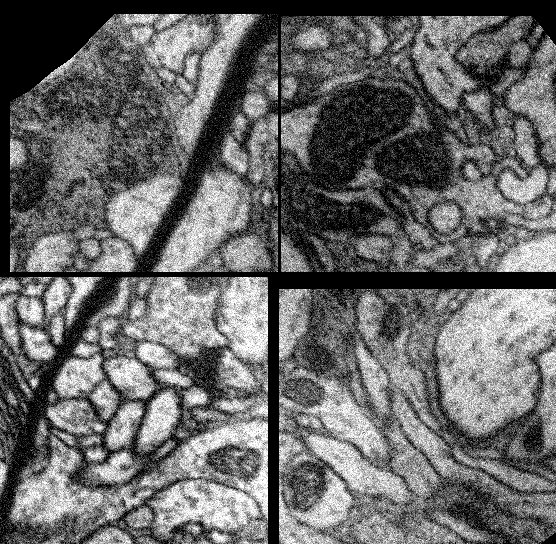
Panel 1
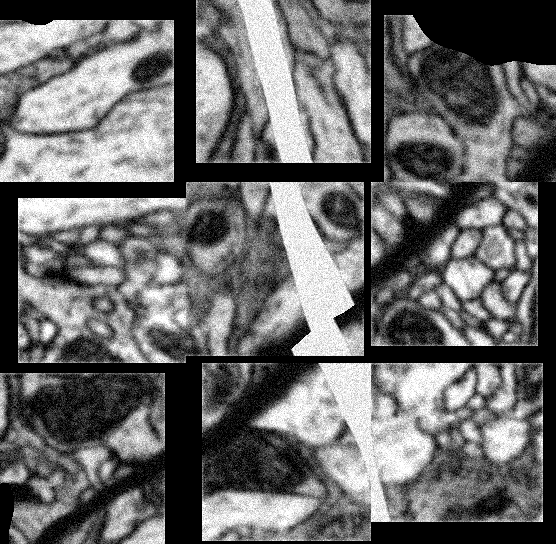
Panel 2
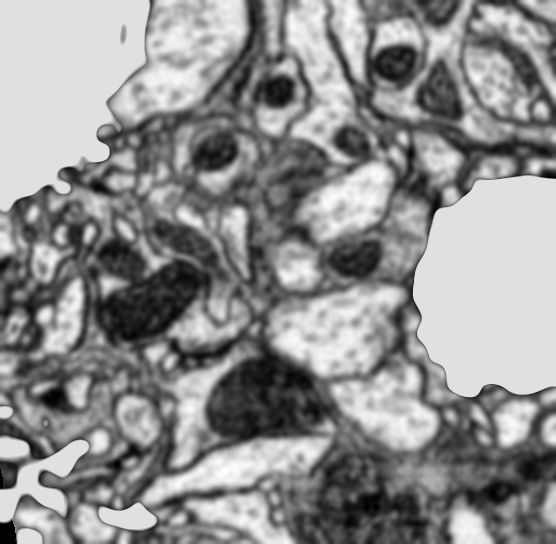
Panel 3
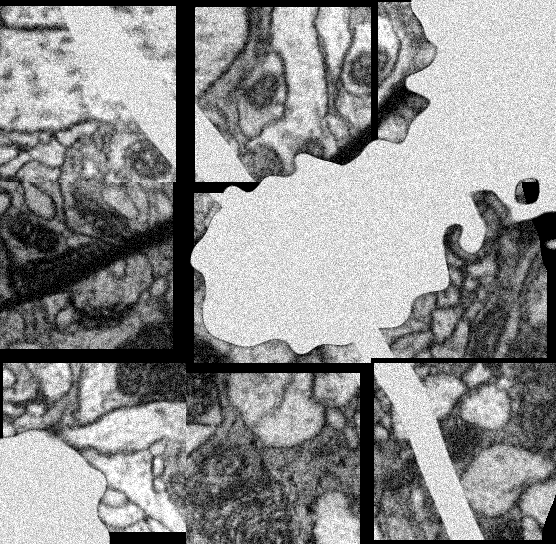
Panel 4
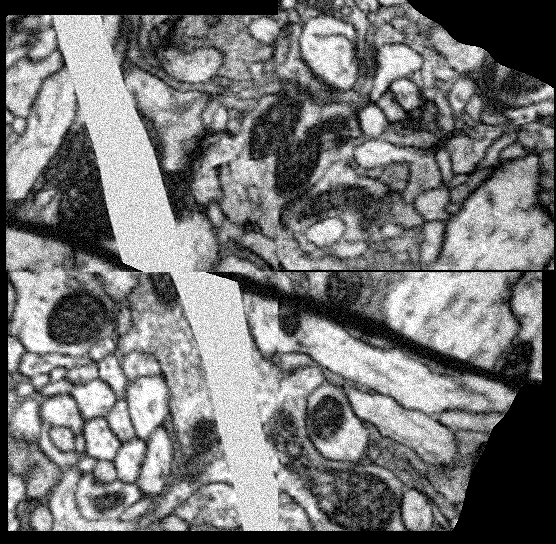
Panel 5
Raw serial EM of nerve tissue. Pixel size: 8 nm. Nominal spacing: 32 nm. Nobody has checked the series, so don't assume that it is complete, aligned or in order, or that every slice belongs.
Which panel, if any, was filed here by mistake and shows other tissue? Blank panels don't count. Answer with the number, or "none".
none

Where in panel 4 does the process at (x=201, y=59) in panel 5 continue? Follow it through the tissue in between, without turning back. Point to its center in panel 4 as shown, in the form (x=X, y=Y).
(x=52, y=368)

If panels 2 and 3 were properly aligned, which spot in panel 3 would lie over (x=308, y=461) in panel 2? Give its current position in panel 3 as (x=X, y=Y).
(x=315, y=397)

